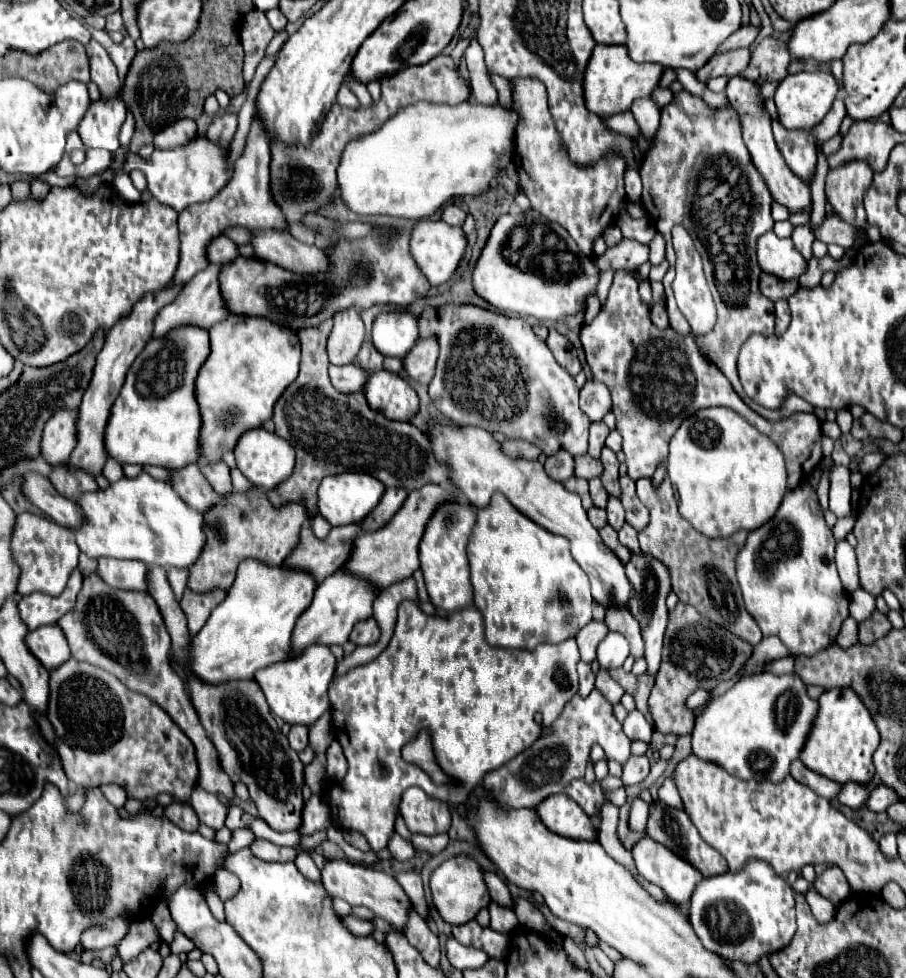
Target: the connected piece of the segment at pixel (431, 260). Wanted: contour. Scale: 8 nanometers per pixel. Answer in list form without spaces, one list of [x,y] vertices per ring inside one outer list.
[[[419,220],[411,232],[411,256],[417,264],[417,268],[423,272],[423,276],[429,280],[431,286],[439,286],[443,282],[447,282],[453,272],[457,270],[459,266],[459,260],[463,258],[465,254],[465,234],[461,228],[455,228],[455,226],[449,226],[447,222],[443,220]]]

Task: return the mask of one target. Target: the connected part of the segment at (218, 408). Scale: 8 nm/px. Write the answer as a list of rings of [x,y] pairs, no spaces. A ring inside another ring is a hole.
[[[229,316],[225,322],[213,324],[209,328],[209,336],[211,336],[211,356],[199,370],[195,382],[195,394],[203,416],[201,454],[209,462],[217,462],[223,452],[235,448],[243,432],[259,428],[265,420],[273,416],[273,406],[277,398],[297,378],[301,344],[297,328],[279,328],[279,324],[271,324],[271,320],[263,320],[261,316]]]

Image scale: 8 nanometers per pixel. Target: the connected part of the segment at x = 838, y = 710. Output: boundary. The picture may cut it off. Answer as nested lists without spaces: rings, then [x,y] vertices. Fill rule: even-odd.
[[[835,688],[827,690],[817,698],[819,712],[815,716],[815,724],[811,726],[811,732],[807,736],[807,744],[803,744],[803,752],[799,754],[799,760],[813,772],[837,782],[857,782],[857,784],[869,784],[875,766],[873,766],[873,752],[879,746],[879,730],[851,688]]]

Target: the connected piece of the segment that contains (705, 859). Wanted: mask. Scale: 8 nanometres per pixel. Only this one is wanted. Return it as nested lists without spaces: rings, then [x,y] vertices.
[[[653,802],[653,804],[649,806],[647,836],[653,838],[655,842],[663,844],[665,848],[669,848],[671,852],[675,852],[675,854],[681,856],[683,860],[687,858],[687,862],[691,862],[691,866],[695,866],[705,878],[727,872],[727,862],[723,860],[723,856],[721,856],[717,850],[713,850],[713,848],[699,836],[697,828],[693,826],[693,822],[691,822],[691,818],[685,814],[685,810],[677,810],[677,808],[671,808],[671,806],[667,806],[667,804]]]

